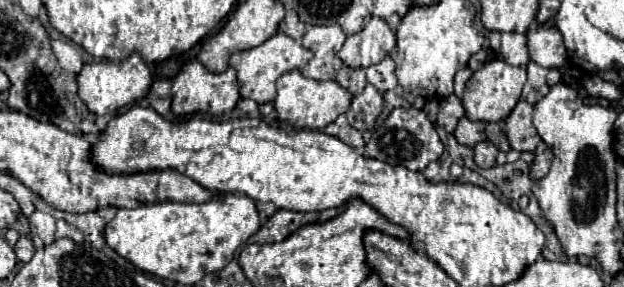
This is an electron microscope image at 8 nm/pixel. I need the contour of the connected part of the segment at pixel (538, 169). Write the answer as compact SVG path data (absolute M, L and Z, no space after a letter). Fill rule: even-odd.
M539 143L535 149L535 159L529 165L529 177L531 181L537 181L541 177L545 177L545 173L549 171L549 165L553 161L553 153L549 153L549 147L545 143Z

